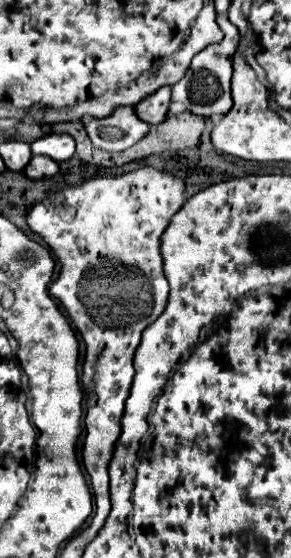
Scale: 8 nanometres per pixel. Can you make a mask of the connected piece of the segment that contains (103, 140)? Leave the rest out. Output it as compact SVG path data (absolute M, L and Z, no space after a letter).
M121 106L107 118L89 120L85 130L97 148L107 152L123 152L149 132L149 124L137 118L133 106Z

